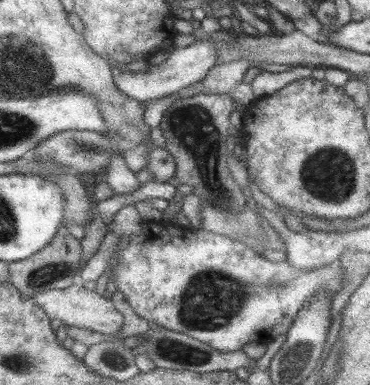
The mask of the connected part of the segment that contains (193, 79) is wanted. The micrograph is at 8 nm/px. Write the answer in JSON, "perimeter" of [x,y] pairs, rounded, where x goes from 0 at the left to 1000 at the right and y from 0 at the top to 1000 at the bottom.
{"perimeter":[[[565,99],[559,106],[532,106],[497,125],[465,117],[446,143],[411,158],[400,187],[311,190],[305,210],[316,231],[341,249],[373,262],[416,262],[492,236],[546,208],[562,187],[589,169],[586,119]]]}

